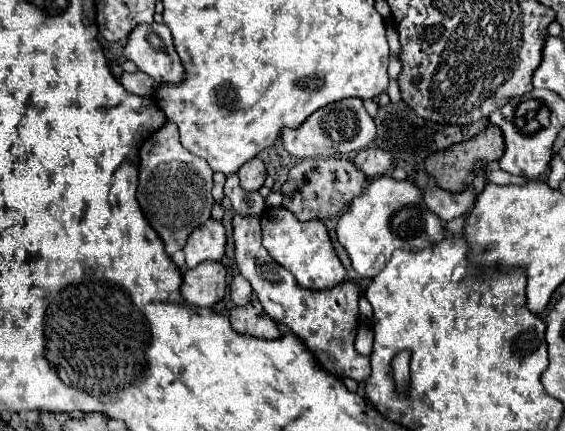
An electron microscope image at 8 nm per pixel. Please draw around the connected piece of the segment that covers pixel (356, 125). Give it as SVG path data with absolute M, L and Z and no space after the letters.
M357 97L341 99L327 107L317 109L297 129L283 127L281 139L283 139L285 149L299 159L303 159L303 157L337 157L337 155L347 155L351 151L365 149L375 139L375 123L369 117L369 113L365 111L361 99L357 99Z

